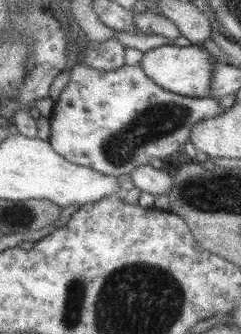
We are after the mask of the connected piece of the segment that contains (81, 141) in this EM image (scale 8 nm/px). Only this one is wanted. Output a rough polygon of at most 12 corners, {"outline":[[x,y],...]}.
{"outline":[[77,63],[50,116],[72,163],[128,178],[216,99]]}

